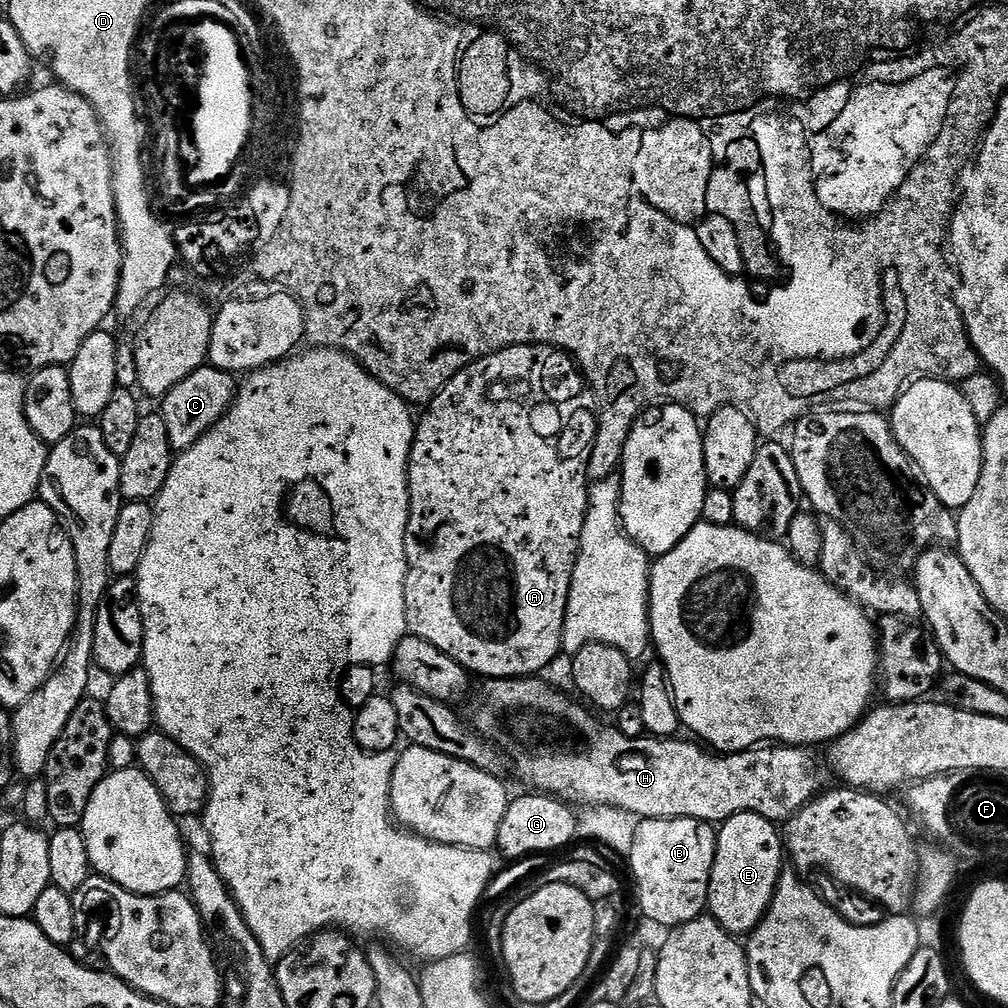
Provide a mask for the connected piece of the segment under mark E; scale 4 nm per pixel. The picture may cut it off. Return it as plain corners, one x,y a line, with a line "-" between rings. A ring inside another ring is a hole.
739,812
723,821
716,834
716,857
708,891
707,911
712,919
737,938
751,934
772,905
785,864
782,832
773,821
753,812

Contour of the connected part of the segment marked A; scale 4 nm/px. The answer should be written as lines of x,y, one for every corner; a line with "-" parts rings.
519,344
513,348
504,348
501,352
495,352
489,356
483,356
480,360
473,360
469,368
464,368
453,380
434,397
423,409
424,417
419,417
416,425
416,437
412,443
412,453
408,459
408,525
406,526
406,558
408,559
408,573
406,574
406,622
408,631
413,636
430,642
430,646
438,646
442,654
449,656
454,662
458,662
465,672
473,677
487,678
489,680
514,680
517,678
532,678
540,672
556,655
562,652
562,634
564,633
564,619
566,618
566,606
568,595
572,585
572,575
576,565
576,555
580,552
580,539
582,538
582,526
588,509
588,459
592,453
592,443
596,437
598,412
595,396
591,387
584,379
583,371
578,367
575,359
562,348
553,348
547,344

